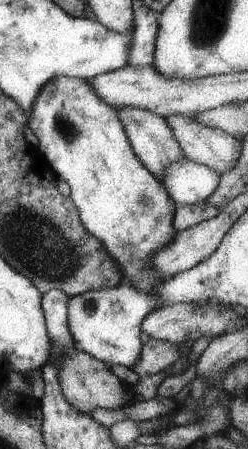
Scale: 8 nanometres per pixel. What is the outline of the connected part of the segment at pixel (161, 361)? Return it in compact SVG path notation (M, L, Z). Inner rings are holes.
M148 339L142 345L142 352L136 360L136 364L132 366L132 372L140 377L160 372L176 362L176 358L180 356L180 348L178 344L170 341Z

